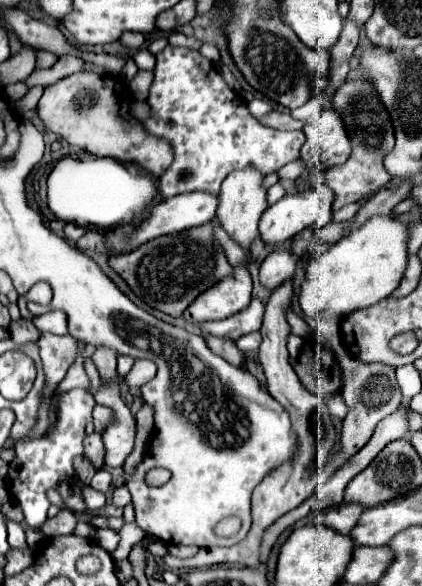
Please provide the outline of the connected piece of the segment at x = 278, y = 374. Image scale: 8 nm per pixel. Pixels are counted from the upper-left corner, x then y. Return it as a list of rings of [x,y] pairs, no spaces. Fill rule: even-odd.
[[[292,279],[284,281],[280,287],[276,287],[266,301],[266,311],[264,311],[264,321],[260,327],[262,333],[262,345],[260,345],[260,363],[264,367],[266,379],[268,379],[268,393],[288,411],[292,419],[292,433],[298,439],[296,453],[292,461],[286,461],[284,465],[278,465],[272,469],[270,475],[264,477],[264,481],[254,489],[252,493],[252,515],[254,515],[254,525],[244,541],[232,547],[216,547],[216,549],[200,549],[194,557],[190,559],[178,559],[178,557],[164,557],[162,561],[166,563],[168,569],[202,569],[218,563],[242,563],[246,567],[258,567],[258,547],[260,547],[260,537],[272,521],[282,517],[284,513],[296,509],[300,503],[304,503],[316,489],[318,483],[318,473],[326,467],[328,455],[334,451],[336,445],[336,427],[334,421],[320,397],[304,389],[300,385],[290,361],[288,361],[288,351],[286,351],[286,337],[290,335],[290,325],[286,321],[286,311],[292,303]]]

